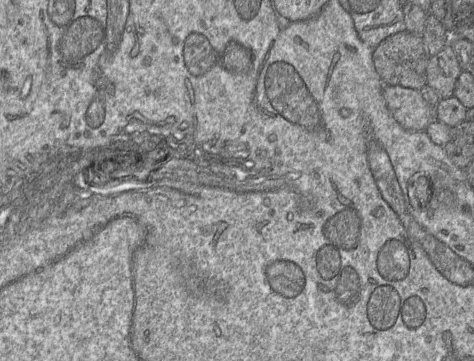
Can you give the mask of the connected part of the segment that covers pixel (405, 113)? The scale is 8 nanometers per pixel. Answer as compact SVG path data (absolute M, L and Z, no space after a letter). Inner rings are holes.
M384 85L383 97L394 119L406 130L425 131L436 120L434 106L428 105L419 90Z

